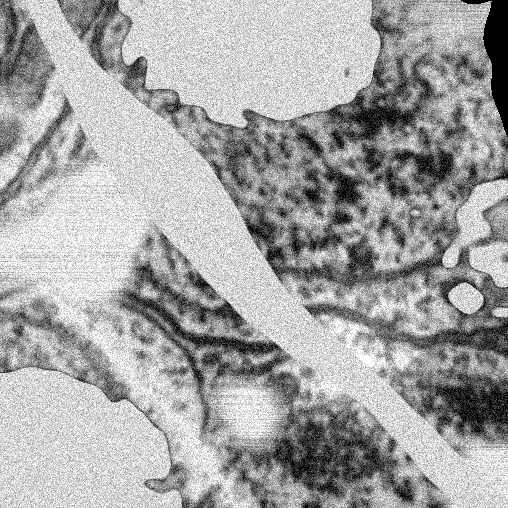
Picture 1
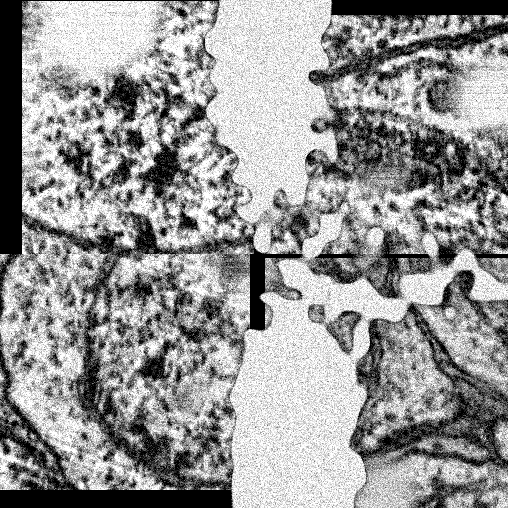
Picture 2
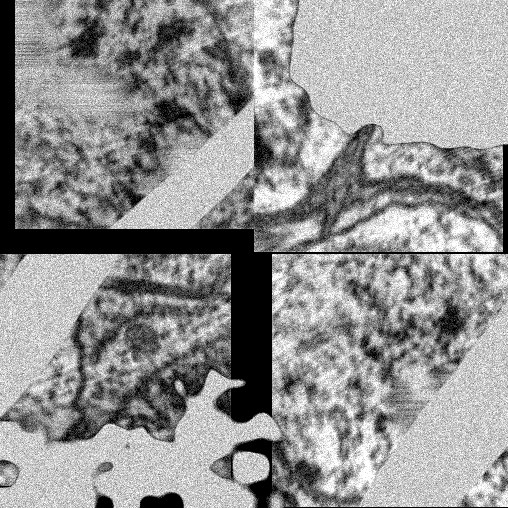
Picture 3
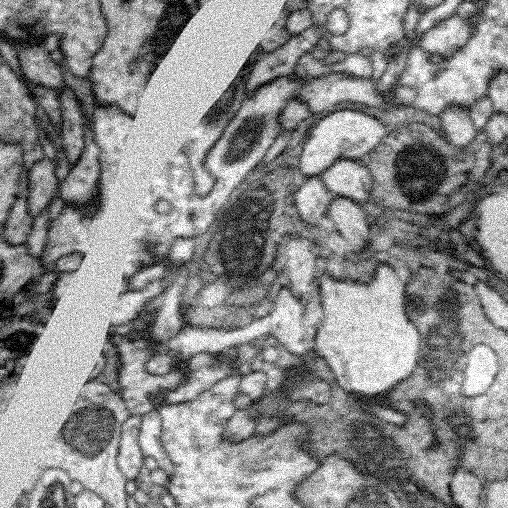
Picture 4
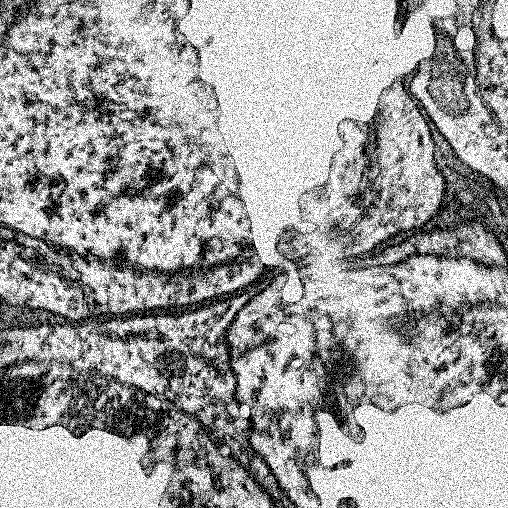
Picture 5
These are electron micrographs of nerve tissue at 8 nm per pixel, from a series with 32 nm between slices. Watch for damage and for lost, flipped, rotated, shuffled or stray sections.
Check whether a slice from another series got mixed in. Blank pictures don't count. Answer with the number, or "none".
4

